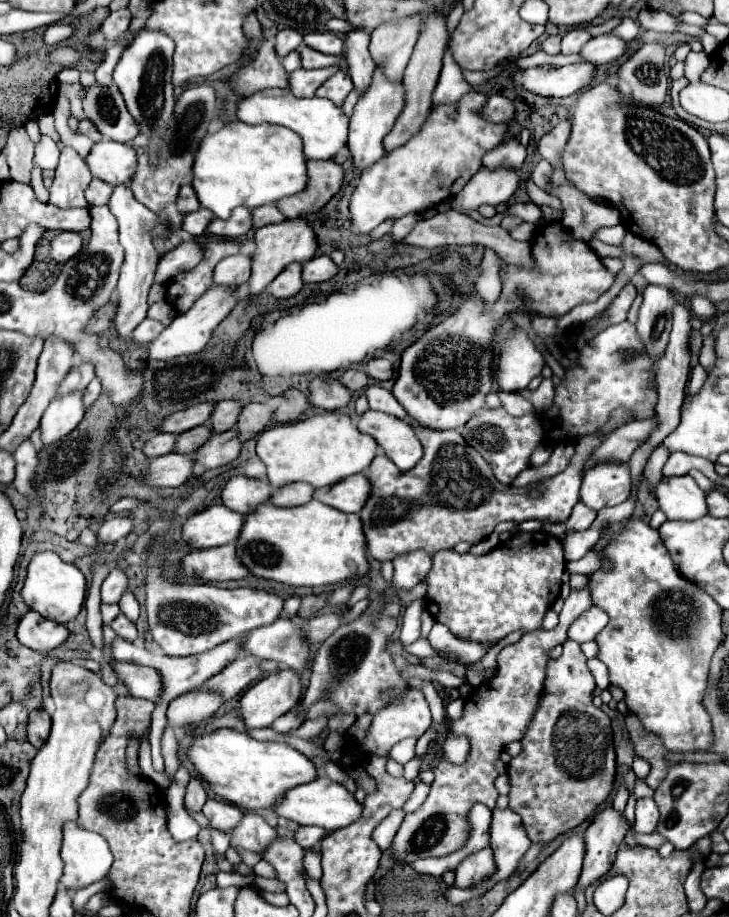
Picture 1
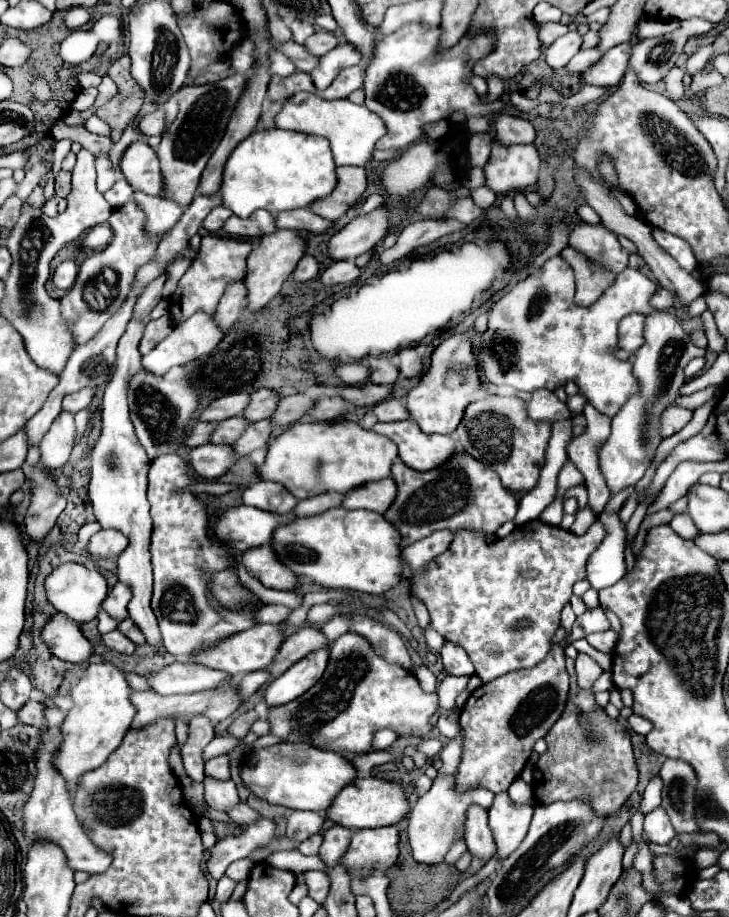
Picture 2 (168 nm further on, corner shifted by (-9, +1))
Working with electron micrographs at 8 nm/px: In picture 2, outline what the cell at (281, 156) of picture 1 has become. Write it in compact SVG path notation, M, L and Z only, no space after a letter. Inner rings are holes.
M257 128L227 158L223 168L221 202L235 216L247 218L251 212L265 208L273 214L281 210L307 208L315 198L325 198L335 188L335 162L327 138L293 132Z

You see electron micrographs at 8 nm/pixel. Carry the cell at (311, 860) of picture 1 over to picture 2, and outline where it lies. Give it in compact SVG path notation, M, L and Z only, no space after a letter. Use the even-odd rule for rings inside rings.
M315 834L311 838L307 838L305 842L299 844L299 850L305 854L305 856L317 856L319 854L319 846L321 846L321 834Z

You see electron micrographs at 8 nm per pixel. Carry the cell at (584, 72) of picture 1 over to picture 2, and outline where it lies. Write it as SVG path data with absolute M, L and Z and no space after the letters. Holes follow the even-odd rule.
M627 42L611 48L607 54L603 54L599 62L595 62L583 74L579 74L579 82L603 88L617 86L625 74L629 56L631 56L631 46Z

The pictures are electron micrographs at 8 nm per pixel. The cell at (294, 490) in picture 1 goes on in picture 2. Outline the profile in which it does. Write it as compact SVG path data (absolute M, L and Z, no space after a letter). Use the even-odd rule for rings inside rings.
M327 492L327 494L317 494L305 500L299 500L299 506L295 506L293 514L295 516L313 516L313 514L321 514L329 508L341 506L343 494L335 494L335 492Z

